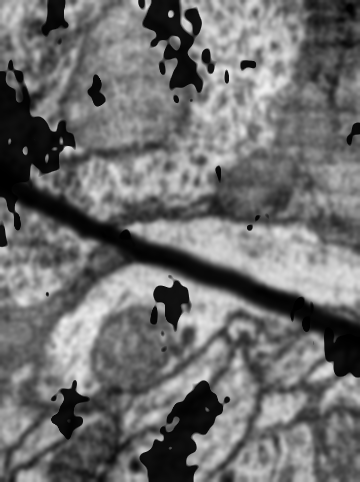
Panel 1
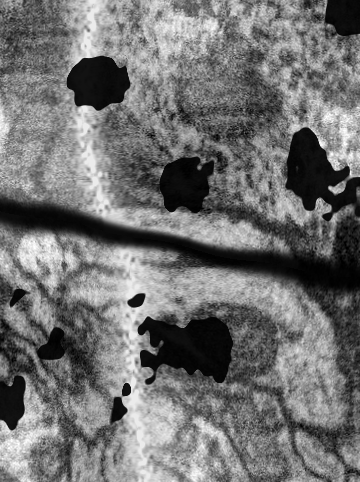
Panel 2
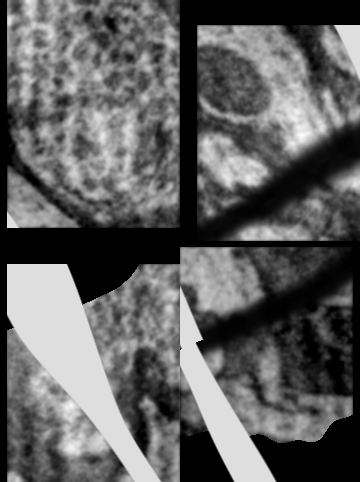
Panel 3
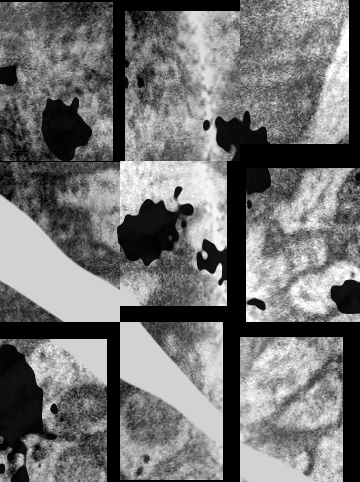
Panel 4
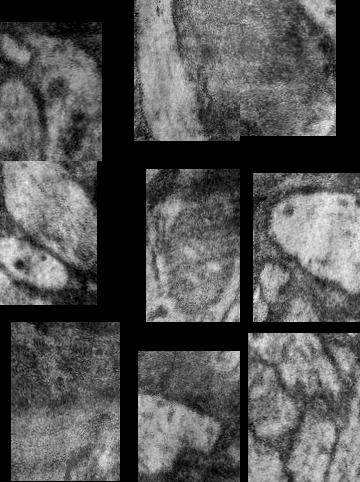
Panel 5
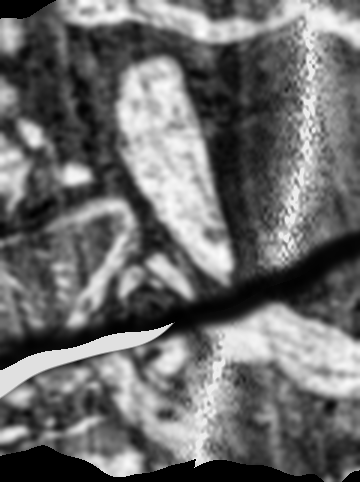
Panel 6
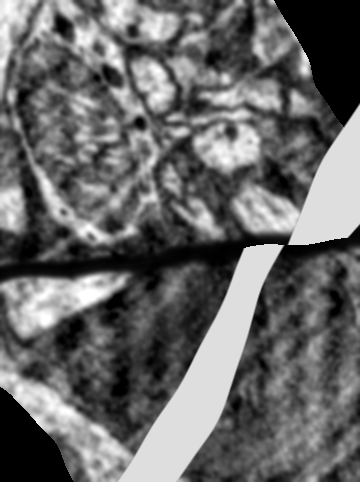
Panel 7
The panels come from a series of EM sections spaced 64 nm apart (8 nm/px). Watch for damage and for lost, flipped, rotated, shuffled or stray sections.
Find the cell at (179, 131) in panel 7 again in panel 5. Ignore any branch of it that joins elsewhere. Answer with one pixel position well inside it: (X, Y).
(345, 359)

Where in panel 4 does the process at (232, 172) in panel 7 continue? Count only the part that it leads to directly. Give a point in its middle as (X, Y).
(322, 292)

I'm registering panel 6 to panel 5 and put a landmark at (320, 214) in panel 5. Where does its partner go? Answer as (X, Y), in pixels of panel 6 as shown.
(202, 219)

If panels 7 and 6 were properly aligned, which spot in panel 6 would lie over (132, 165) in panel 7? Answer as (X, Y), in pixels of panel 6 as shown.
(101, 271)

